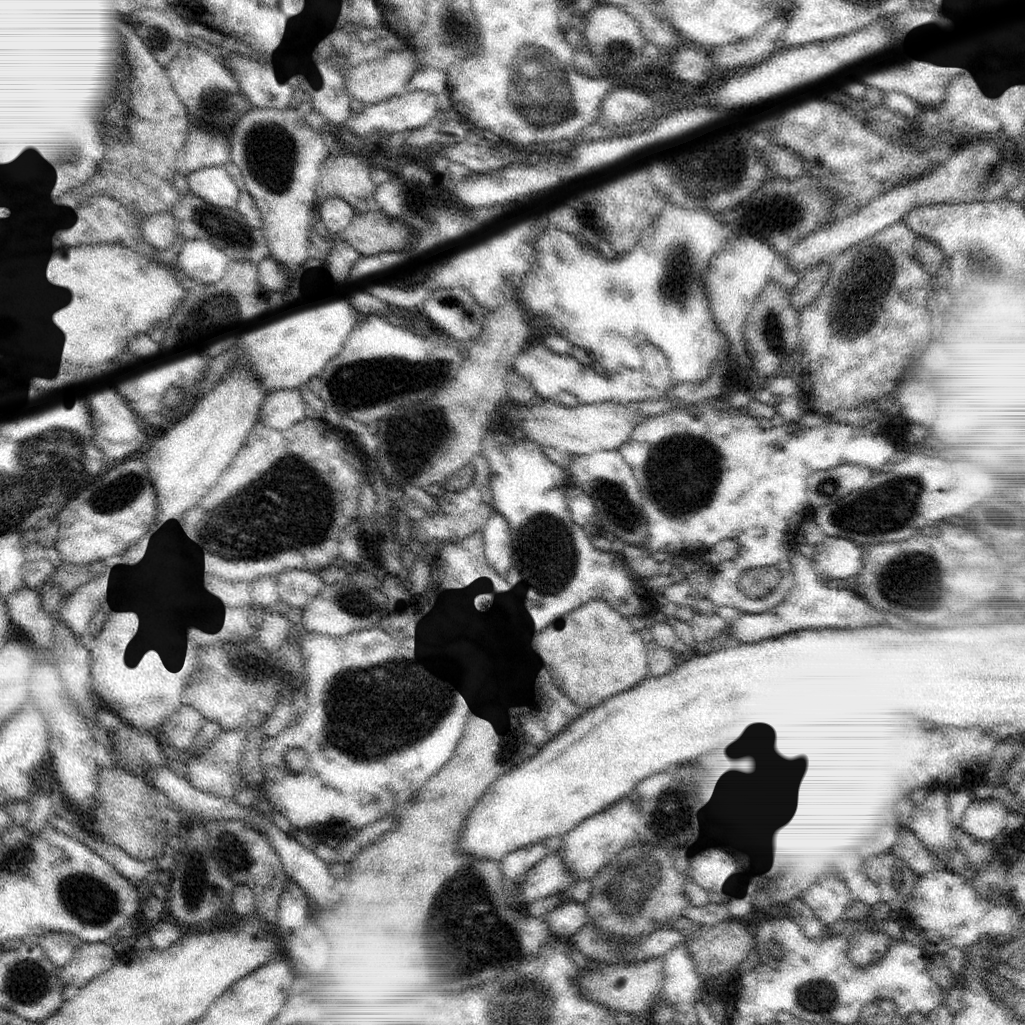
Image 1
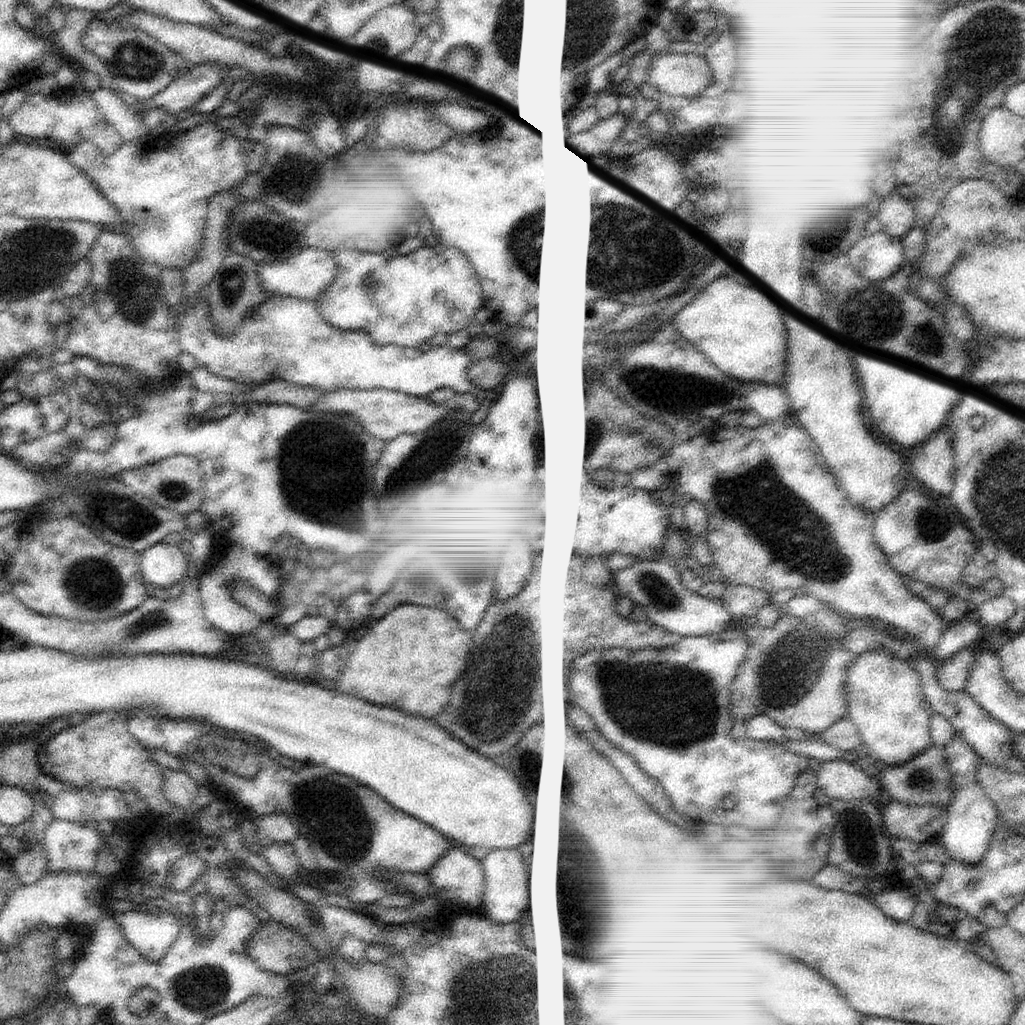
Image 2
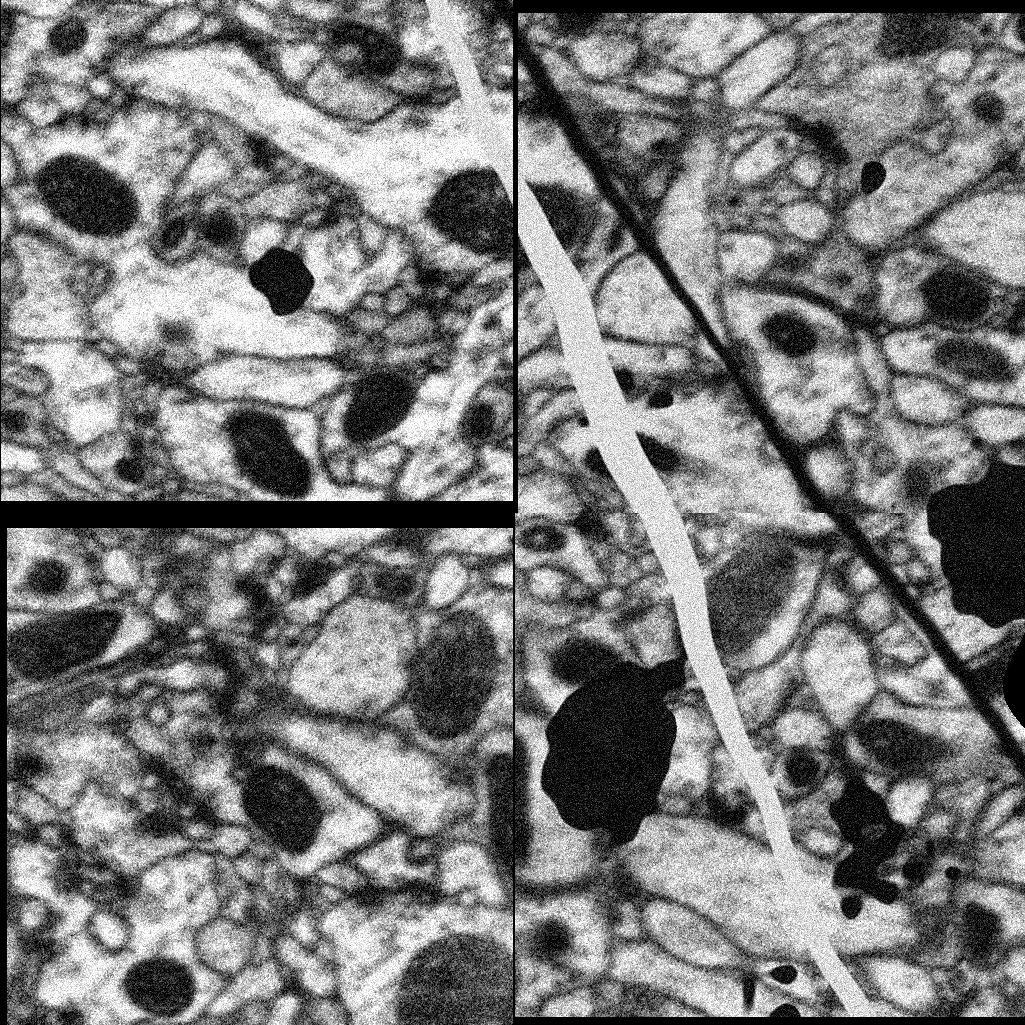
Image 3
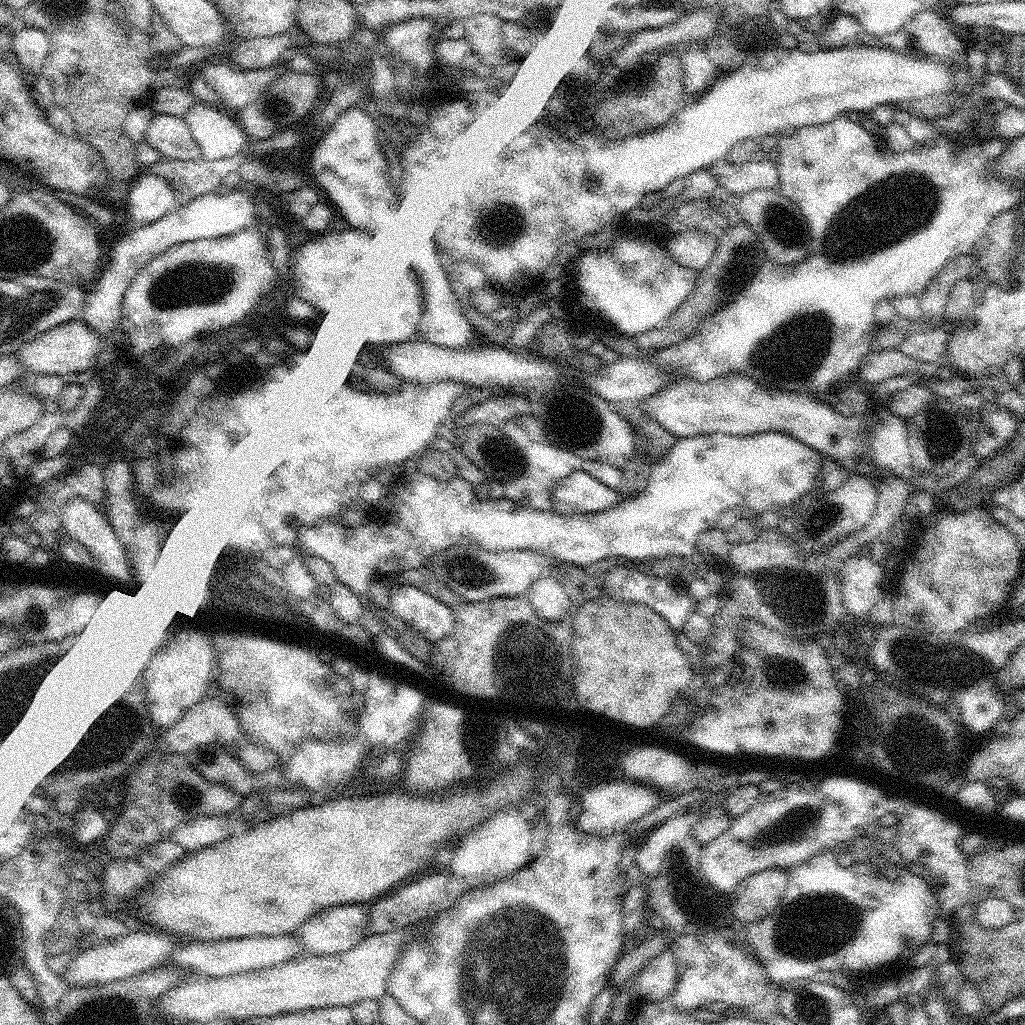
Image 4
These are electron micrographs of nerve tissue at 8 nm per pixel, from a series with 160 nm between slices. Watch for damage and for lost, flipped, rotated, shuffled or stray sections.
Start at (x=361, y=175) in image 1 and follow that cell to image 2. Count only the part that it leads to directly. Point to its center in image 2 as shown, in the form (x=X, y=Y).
(x=728, y=168)

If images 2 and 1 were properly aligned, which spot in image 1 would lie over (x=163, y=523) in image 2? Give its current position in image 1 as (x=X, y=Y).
(x=825, y=519)

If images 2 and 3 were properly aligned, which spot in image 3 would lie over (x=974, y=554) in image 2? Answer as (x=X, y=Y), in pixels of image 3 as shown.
(x=874, y=519)

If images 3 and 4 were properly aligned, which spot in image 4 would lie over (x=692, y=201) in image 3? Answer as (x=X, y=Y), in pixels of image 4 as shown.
(x=270, y=167)

